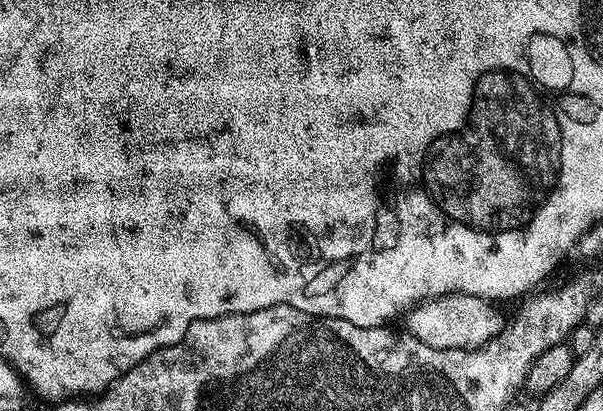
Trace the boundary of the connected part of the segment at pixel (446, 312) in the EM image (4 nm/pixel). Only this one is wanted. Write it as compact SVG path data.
M447 294L426 299L411 308L406 315L406 331L431 348L444 350L474 350L489 342L503 328L503 321L490 301L473 294Z

